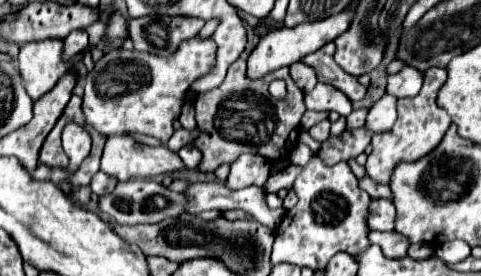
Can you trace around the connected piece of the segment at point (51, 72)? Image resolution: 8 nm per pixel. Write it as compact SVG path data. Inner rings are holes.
M61 39L25 43L19 51L19 73L25 93L37 101L55 87L61 75L71 71L77 59L79 57L73 57L67 63L61 61Z

